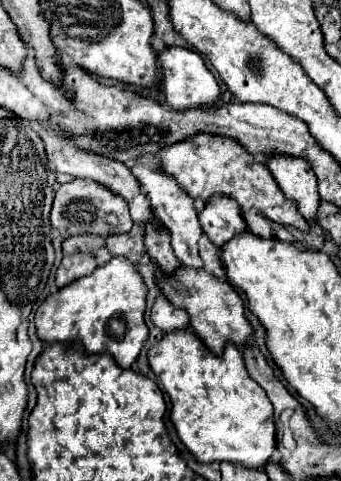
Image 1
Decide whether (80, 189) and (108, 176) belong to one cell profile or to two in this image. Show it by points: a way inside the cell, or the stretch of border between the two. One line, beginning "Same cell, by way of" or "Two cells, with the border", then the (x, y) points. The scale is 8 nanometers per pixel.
Two cells, with the border (75, 178), (94, 180), (94, 182), (109, 188), (112, 192), (123, 196), (126, 202), (128, 202), (130, 216), (135, 223)

